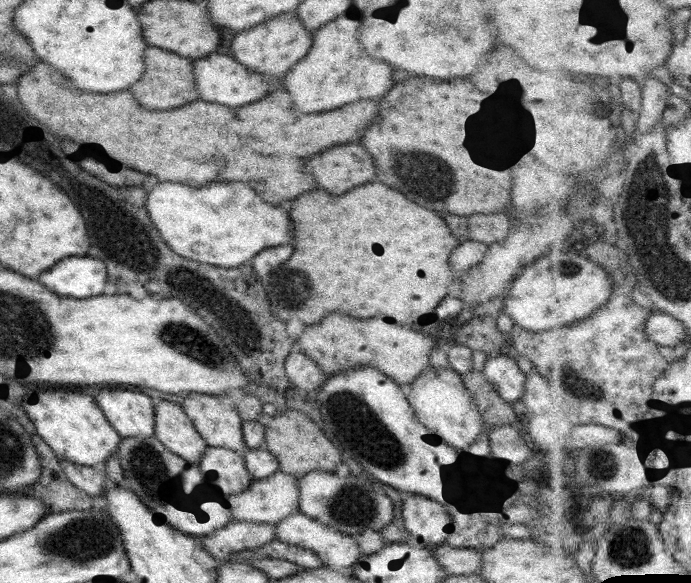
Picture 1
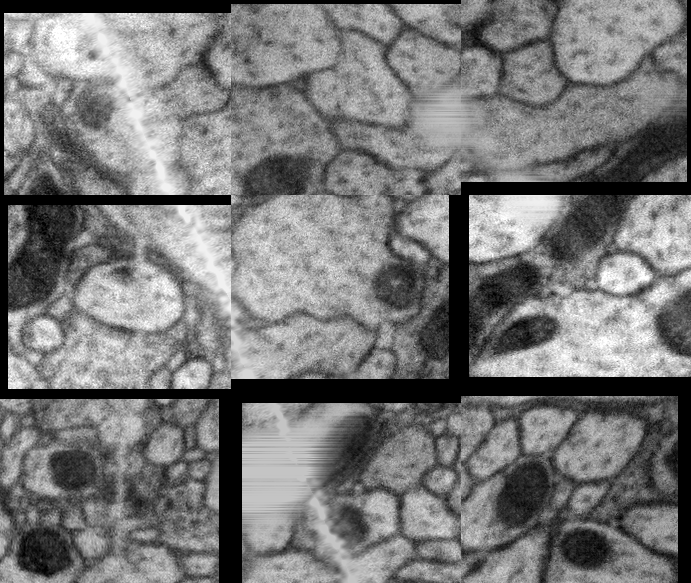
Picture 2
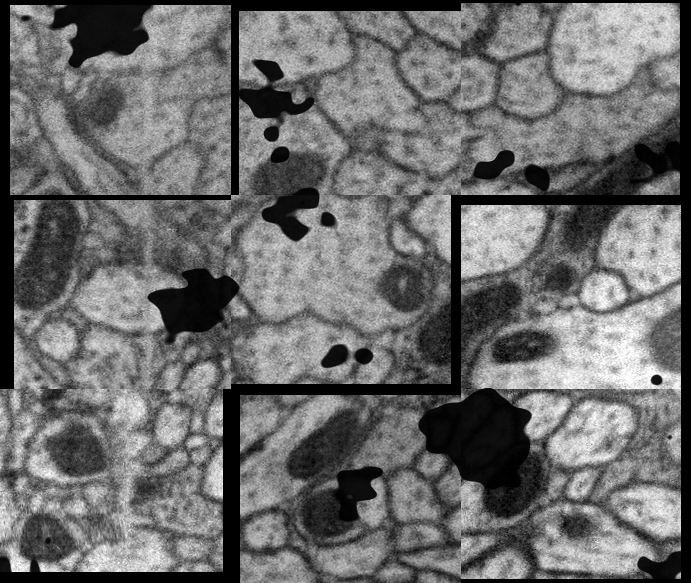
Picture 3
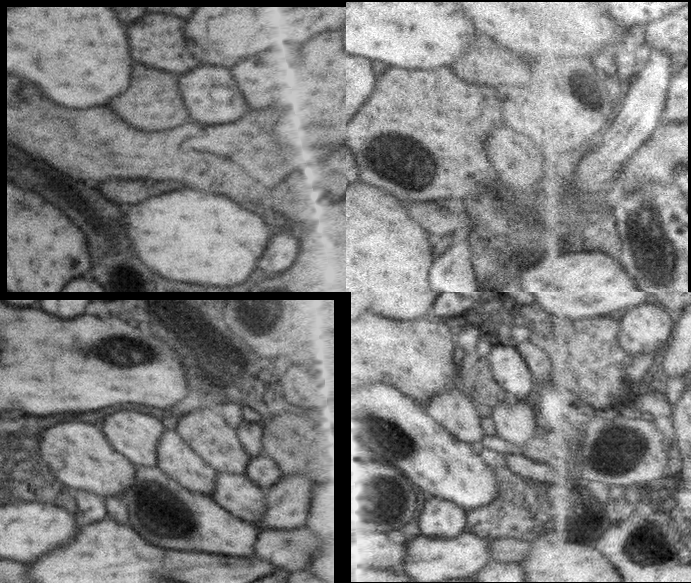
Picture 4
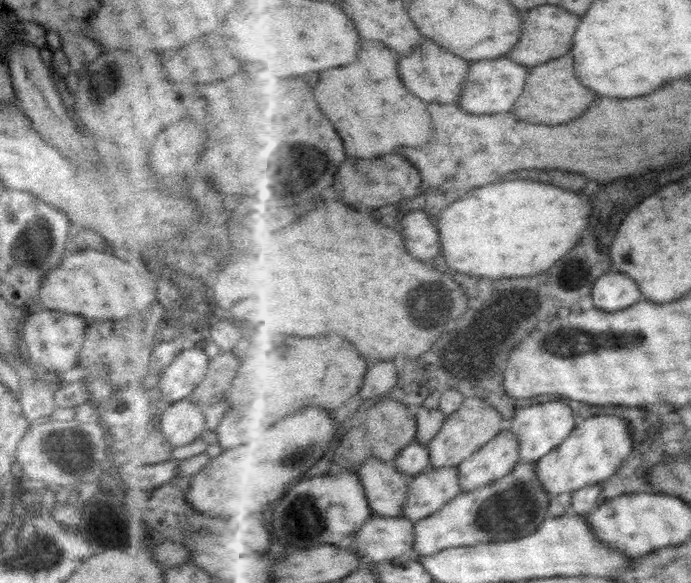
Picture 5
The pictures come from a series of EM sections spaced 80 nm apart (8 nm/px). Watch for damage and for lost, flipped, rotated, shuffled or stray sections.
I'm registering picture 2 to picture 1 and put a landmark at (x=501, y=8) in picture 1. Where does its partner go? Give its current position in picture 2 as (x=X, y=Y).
(x=195, y=27)

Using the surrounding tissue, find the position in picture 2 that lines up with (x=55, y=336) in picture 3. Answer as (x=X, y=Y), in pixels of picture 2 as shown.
(x=47, y=335)

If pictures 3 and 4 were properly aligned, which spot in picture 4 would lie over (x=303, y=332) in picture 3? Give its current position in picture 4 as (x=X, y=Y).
(x=380, y=328)

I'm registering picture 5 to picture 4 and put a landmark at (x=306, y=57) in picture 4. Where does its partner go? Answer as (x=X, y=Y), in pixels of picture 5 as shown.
(x=387, y=64)

